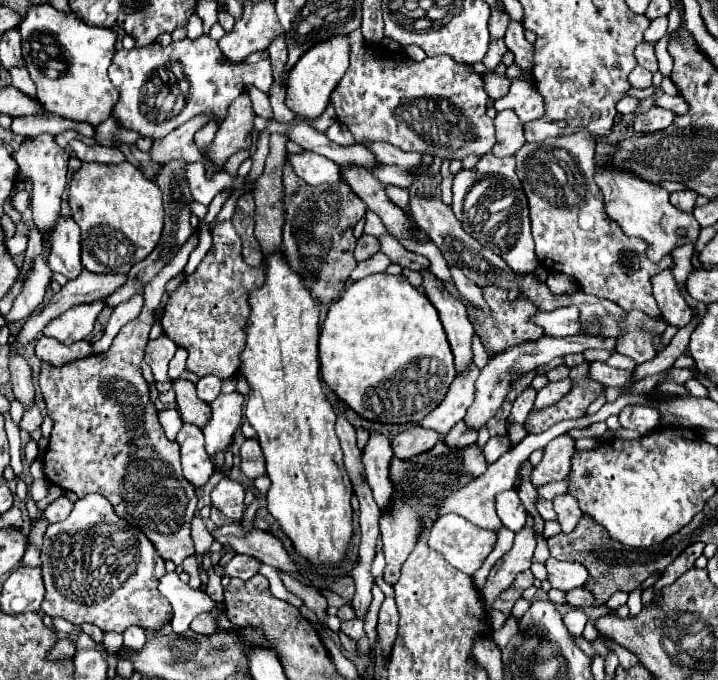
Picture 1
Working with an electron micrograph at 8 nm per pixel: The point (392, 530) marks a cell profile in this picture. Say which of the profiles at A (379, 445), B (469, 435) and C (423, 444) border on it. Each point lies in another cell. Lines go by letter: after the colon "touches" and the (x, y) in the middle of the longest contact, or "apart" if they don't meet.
A: touches (392, 485)
B: touches (456, 446)
C: touches (417, 454)

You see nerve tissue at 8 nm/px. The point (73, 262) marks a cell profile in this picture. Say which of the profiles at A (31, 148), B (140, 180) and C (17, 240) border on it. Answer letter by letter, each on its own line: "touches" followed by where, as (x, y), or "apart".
A: touches (54, 225)
B: touches (80, 240)
C: apart

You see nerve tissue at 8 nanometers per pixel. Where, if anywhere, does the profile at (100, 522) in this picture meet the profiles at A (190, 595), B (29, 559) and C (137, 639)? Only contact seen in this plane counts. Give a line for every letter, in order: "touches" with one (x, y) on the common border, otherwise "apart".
A: touches (165, 597)
B: touches (40, 558)
C: touches (138, 626)

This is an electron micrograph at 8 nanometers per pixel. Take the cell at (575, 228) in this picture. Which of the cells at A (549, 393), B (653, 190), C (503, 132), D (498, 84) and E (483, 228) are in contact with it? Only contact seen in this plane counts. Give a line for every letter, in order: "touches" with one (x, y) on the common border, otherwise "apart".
A: apart
B: touches (615, 220)
C: touches (520, 147)
D: apart
E: touches (528, 208)

